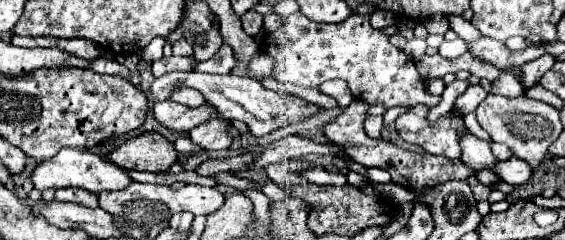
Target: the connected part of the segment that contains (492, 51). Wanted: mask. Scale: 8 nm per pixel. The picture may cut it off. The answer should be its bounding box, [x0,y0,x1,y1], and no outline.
[467,36,545,70]

